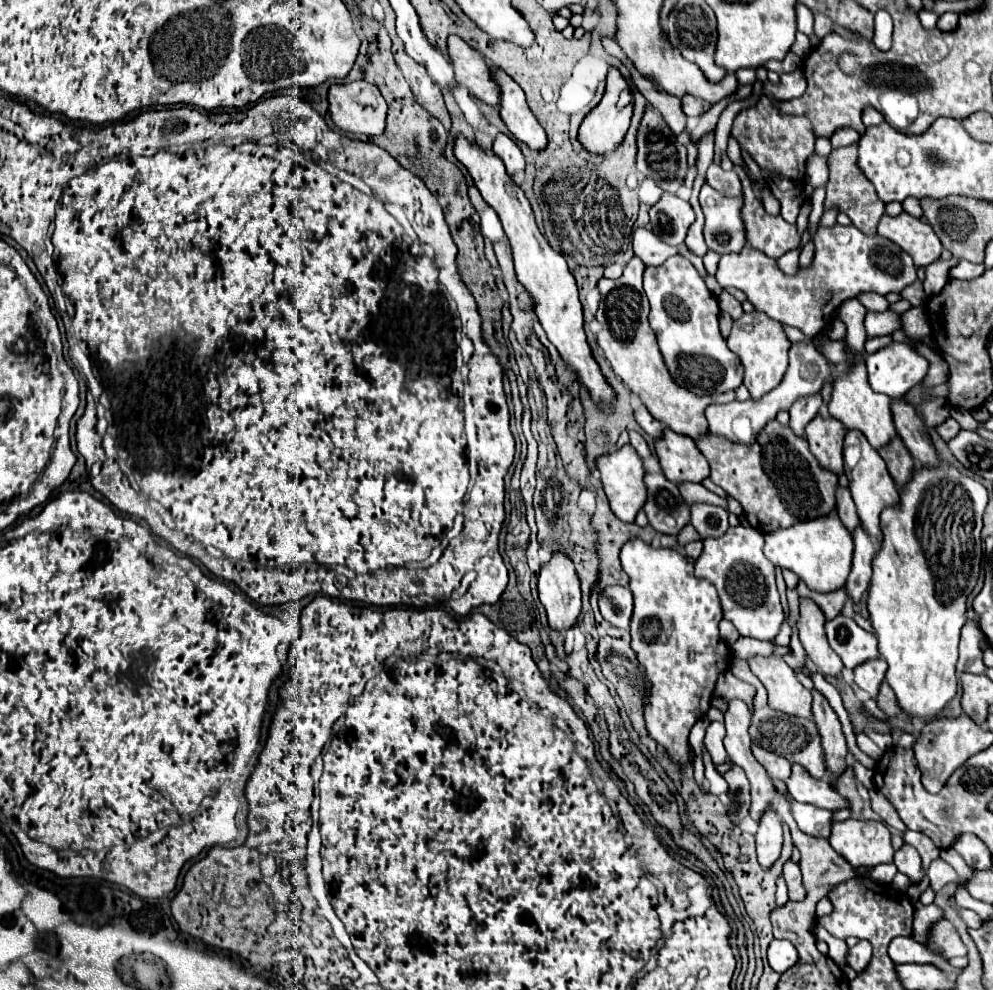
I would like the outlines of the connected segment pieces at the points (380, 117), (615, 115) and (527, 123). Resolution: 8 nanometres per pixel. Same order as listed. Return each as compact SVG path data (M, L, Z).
M353 81L353 83L343 83L343 85L333 85L329 89L329 113L331 113L333 123L341 131L373 137L385 131L387 103L375 85L367 81Z
M609 67L607 73L607 89L605 95L601 99L601 103L585 117L585 121L579 127L579 141L581 145L597 155L605 155L611 153L611 149L615 149L615 145L619 145L623 141L623 135L629 129L631 117L633 117L633 95L631 95L631 87L625 81L625 77L621 75L621 71L617 67Z
M495 69L497 83L501 85L501 119L511 131L511 135L525 143L533 151L543 151L547 147L547 133L531 113L523 89L511 81L505 73Z

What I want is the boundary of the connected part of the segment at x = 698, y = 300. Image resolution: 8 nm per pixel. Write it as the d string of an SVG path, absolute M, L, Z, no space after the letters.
M673 255L665 263L665 267L645 267L643 287L651 303L649 323L657 335L669 373L677 385L697 395L737 389L743 381L741 359L727 347L727 341L719 333L719 303L715 295L705 287L697 269L681 255Z

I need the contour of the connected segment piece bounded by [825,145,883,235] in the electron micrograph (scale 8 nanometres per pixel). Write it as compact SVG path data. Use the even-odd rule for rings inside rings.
M857 145L849 147L839 147L833 149L829 155L829 181L827 181L827 199L825 199L825 209L837 207L837 211L843 211L849 215L853 225L861 229L865 235L875 235L877 233L877 223L883 215L883 203L879 201L871 181L857 169Z

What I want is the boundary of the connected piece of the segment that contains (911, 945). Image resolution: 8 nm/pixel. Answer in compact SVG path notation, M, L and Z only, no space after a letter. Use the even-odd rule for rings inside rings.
M896 937L888 947L888 954L896 964L919 963L937 965L939 969L945 969L949 973L959 973L961 969L949 965L945 957L929 953L923 945L919 945L911 937Z

